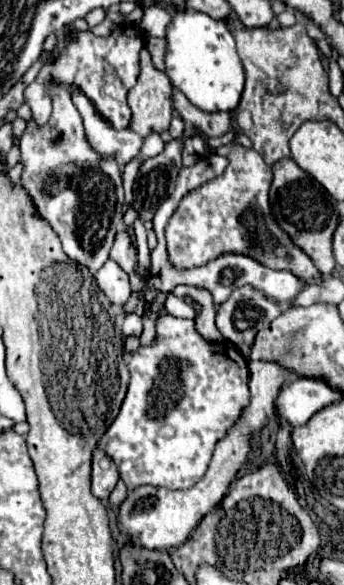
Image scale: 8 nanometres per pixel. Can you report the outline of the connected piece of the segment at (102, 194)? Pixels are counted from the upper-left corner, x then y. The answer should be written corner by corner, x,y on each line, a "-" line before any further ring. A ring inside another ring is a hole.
49,85
51,99
53,99
53,115
47,123
47,127
35,127
35,121
27,123
25,135
21,137
21,163
23,173
19,179
19,185
25,189
25,193
31,197
37,217
45,219
51,229
61,239
63,251
67,257
83,267
87,267
91,273
99,271
103,263
109,259
109,251
113,245
115,235
123,227
123,185
119,175
119,165
111,163
111,159
103,159
101,155
95,155
91,147
87,147
87,137
83,129
81,115
77,107
71,101
71,91
66,85

